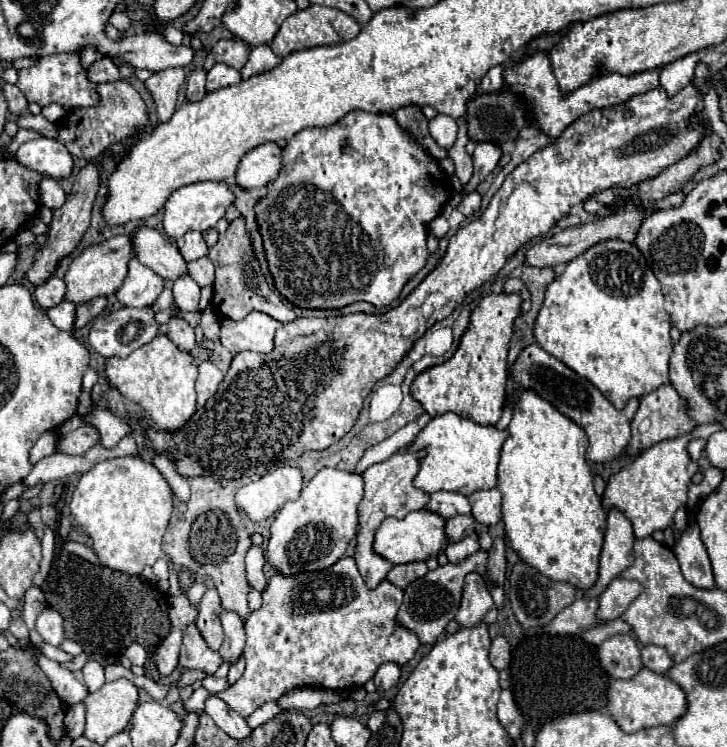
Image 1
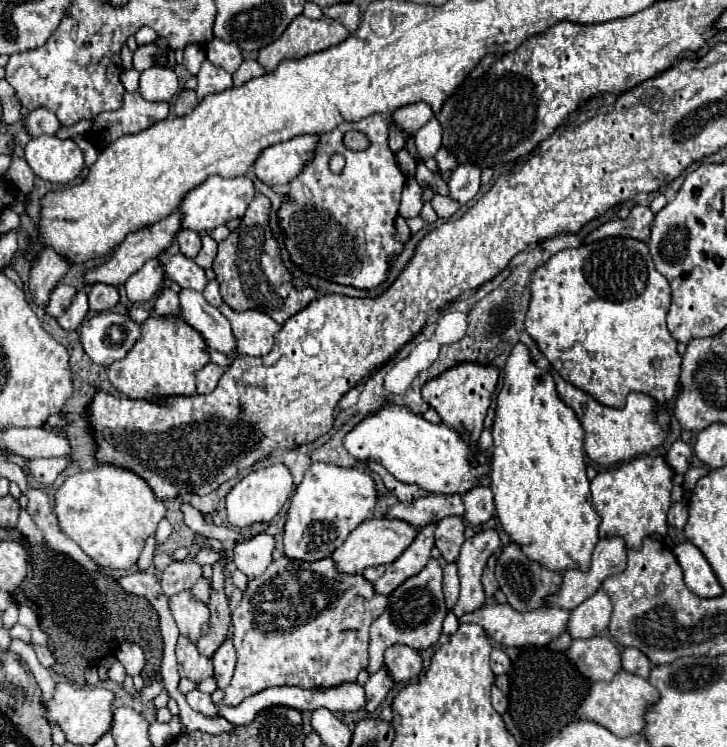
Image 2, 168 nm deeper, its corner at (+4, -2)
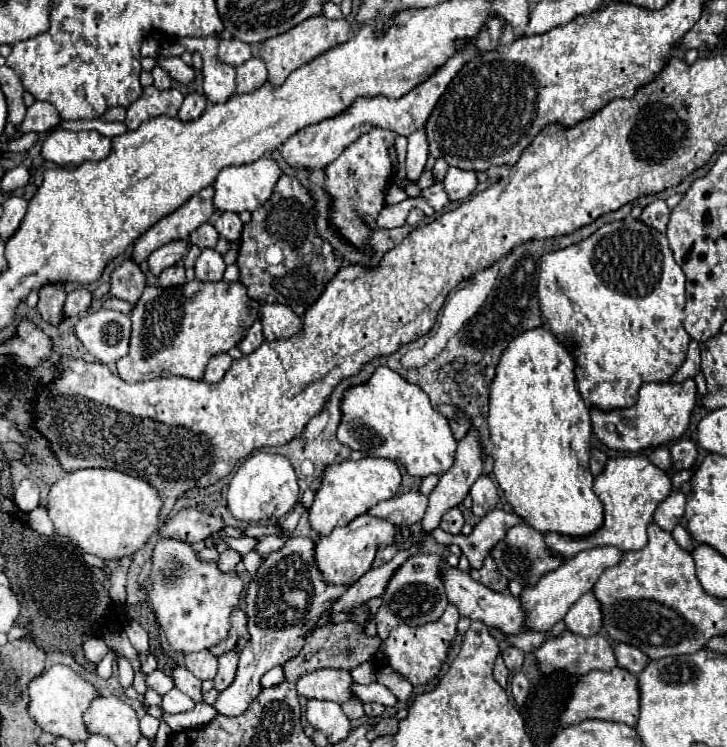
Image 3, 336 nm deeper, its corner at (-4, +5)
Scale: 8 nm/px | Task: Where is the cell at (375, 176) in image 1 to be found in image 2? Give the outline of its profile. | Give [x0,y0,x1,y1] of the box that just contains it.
[279,115,407,289]

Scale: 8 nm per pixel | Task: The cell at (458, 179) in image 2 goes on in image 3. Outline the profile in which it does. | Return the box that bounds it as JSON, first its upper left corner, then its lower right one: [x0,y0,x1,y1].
[443,168,477,200]

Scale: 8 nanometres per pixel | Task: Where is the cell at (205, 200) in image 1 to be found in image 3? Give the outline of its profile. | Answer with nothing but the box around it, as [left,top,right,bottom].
[213,156,281,212]

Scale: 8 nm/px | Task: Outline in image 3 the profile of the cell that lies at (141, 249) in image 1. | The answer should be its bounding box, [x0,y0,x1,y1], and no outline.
[193,250,225,282]

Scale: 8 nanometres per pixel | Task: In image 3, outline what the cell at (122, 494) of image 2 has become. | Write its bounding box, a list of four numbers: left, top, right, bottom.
[47,468,163,560]

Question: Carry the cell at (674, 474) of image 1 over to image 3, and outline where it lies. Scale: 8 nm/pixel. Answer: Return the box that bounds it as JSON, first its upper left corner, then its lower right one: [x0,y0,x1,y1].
[545,456,671,558]

